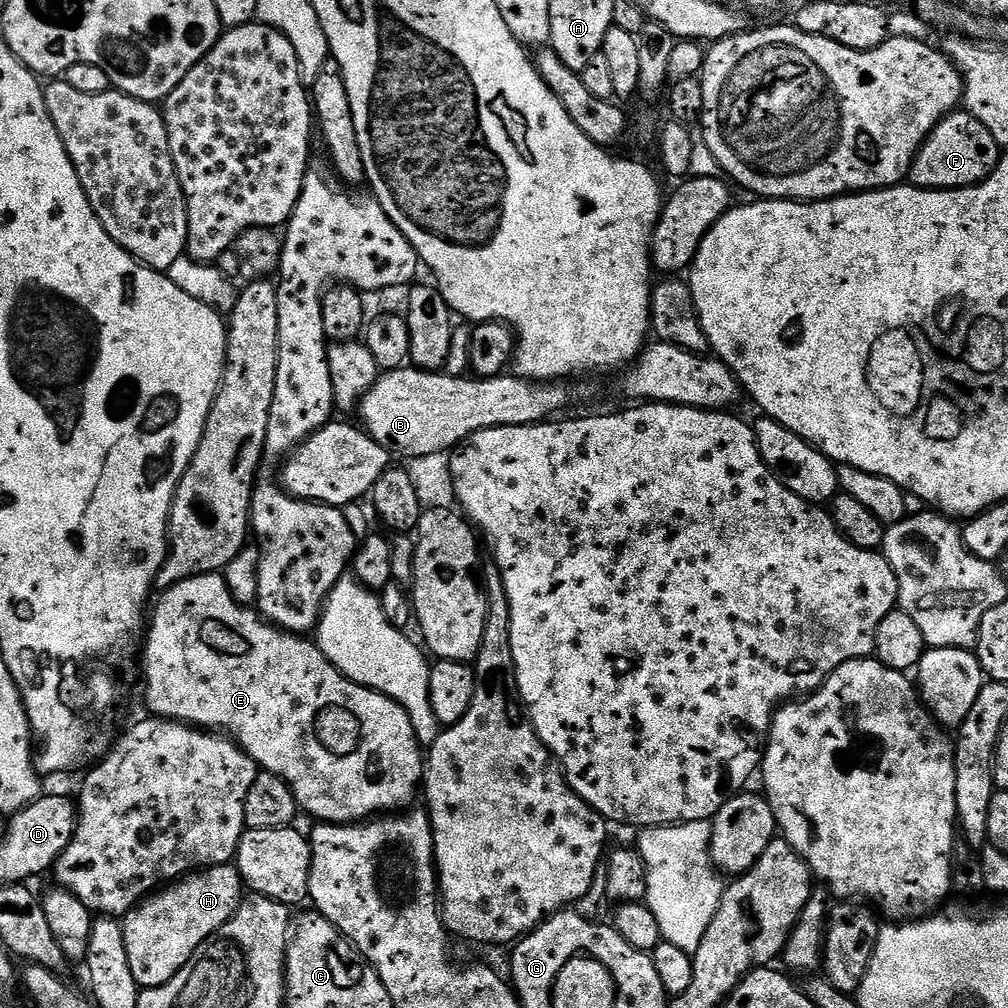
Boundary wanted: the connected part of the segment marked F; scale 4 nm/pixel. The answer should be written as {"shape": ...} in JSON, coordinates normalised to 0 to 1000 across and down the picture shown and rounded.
{"shape":[[[949,109],[932,119],[929,128],[917,138],[917,143],[901,170],[904,186],[923,187],[938,190],[942,187],[964,187],[974,182],[994,154],[994,147],[970,117],[957,109]]]}

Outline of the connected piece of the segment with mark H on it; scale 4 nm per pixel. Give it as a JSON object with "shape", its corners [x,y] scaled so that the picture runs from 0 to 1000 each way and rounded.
{"shape":[[[218,857],[164,880],[131,901],[121,913],[122,934],[140,981],[156,980],[169,972],[194,945],[196,938],[228,913],[242,892],[242,876],[233,858]]]}

